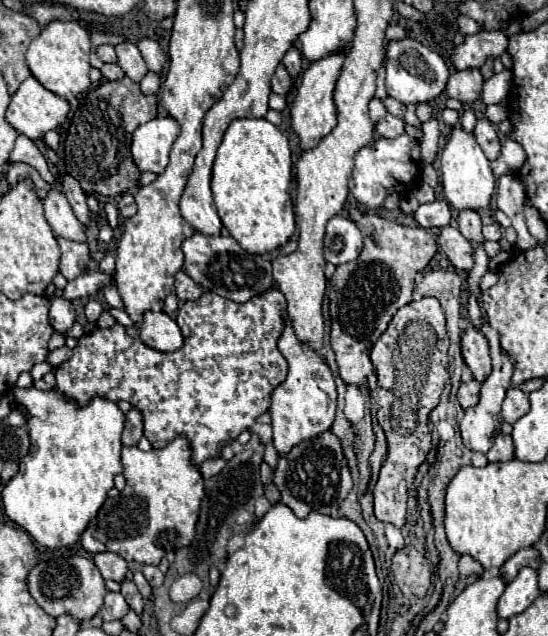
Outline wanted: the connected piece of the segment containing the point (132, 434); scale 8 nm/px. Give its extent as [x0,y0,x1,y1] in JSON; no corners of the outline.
[122,409,142,445]

